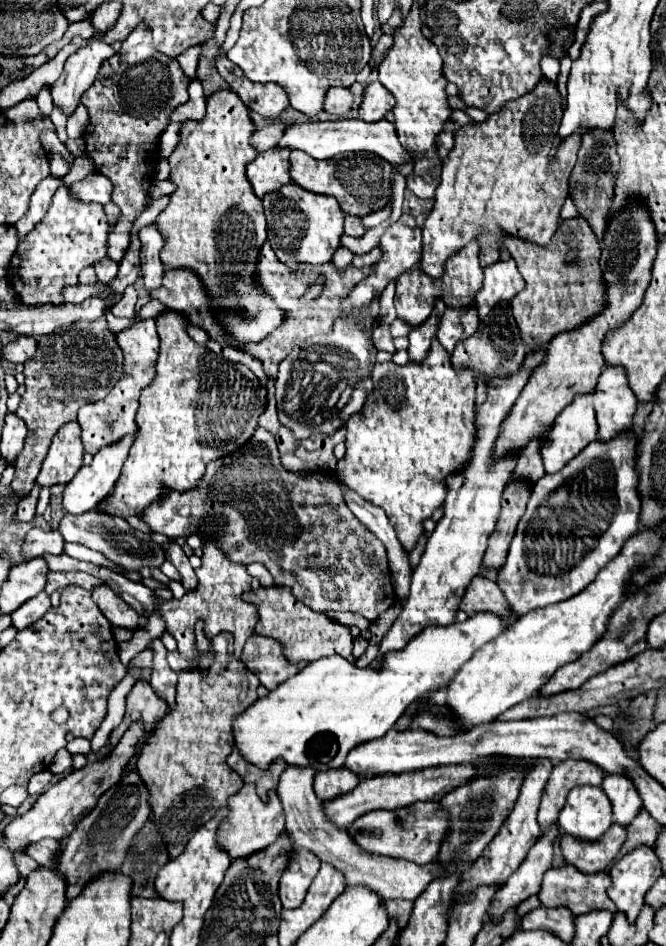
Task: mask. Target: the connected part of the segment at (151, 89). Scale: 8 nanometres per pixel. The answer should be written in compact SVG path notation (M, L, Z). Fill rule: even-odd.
M139 25L123 41L121 49L101 65L95 83L81 95L81 103L89 109L91 117L91 125L83 135L87 157L93 159L99 173L111 179L111 201L121 209L121 219L107 239L107 257L115 263L119 263L127 251L131 225L145 207L145 197L153 183L159 159L159 135L169 125L169 113L179 103L187 101L187 85L189 79L181 71L179 63L157 53L151 41L151 29L147 25Z

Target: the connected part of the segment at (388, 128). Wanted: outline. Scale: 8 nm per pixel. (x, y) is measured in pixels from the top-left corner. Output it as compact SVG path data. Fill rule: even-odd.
M335 119L335 121L289 125L285 129L283 139L277 145L289 147L289 149L301 149L301 151L309 153L315 159L329 159L329 157L333 157L337 153L343 153L343 151L367 151L367 153L383 157L393 167L413 161L409 151L397 141L393 123L389 123L385 119L375 121L375 123L367 123L367 121L361 121L361 119Z

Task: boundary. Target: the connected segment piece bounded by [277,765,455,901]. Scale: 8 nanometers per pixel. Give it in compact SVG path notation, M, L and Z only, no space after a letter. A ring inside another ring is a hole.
M287 765L279 777L277 795L279 795L285 815L287 815L287 831L291 831L291 837L295 839L297 847L313 851L323 863L329 863L339 873L343 873L347 885L369 887L381 899L415 901L435 877L443 877L443 875L455 871L455 867L439 867L435 863L417 865L417 863L411 863L405 859L373 855L373 853L367 853L361 847L357 847L353 843L353 839L347 835L347 829L331 827L331 823L323 823L323 813L319 811L321 799L313 791L315 773L317 773L317 769L313 769L313 767Z

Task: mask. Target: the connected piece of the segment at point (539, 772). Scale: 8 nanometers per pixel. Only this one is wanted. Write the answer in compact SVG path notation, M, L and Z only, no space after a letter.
M531 759L529 761L529 769L527 775L523 779L521 791L519 791L519 799L511 811L511 815L505 819L501 831L495 835L495 839L487 845L487 849L483 851L483 855L473 863L473 867L469 871L463 873L463 881L457 889L459 895L463 895L465 891L469 891L471 887L477 885L501 885L507 881L507 877L521 865L521 861L525 859L527 851L531 849L531 845L535 843L535 839L541 835L541 827L537 823L537 811L539 811L539 801L541 801L541 793L543 787L551 775L553 763L551 759Z

